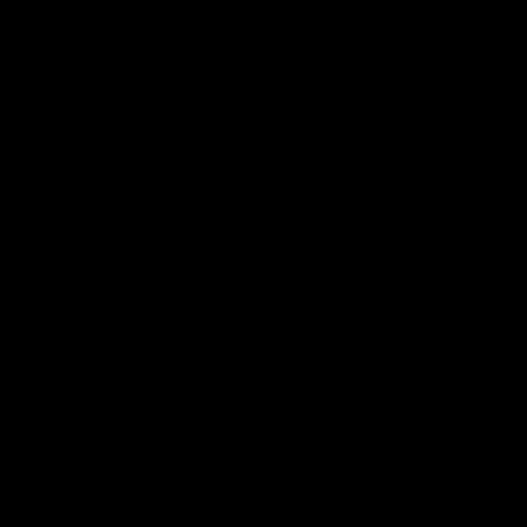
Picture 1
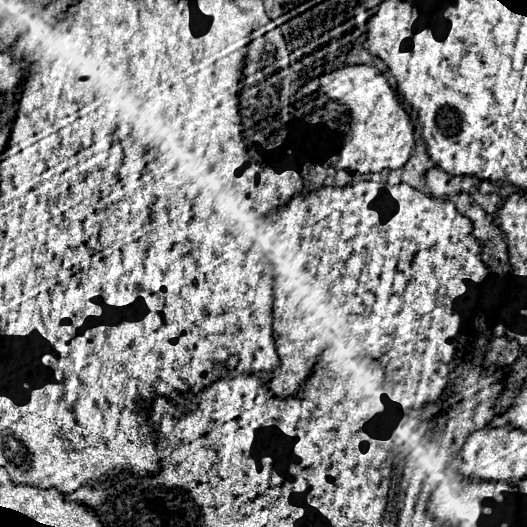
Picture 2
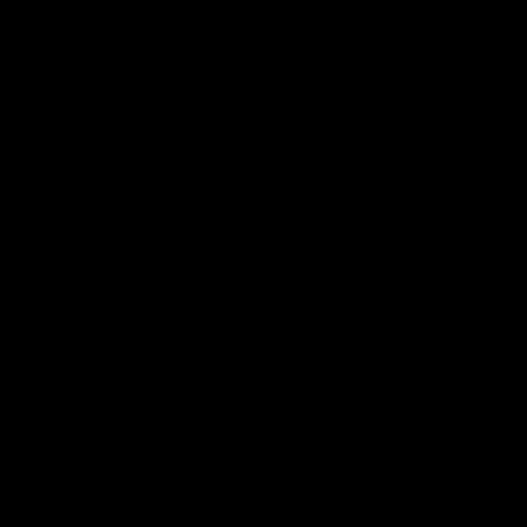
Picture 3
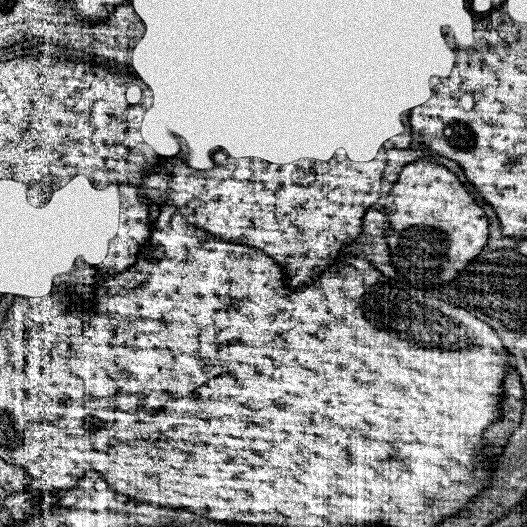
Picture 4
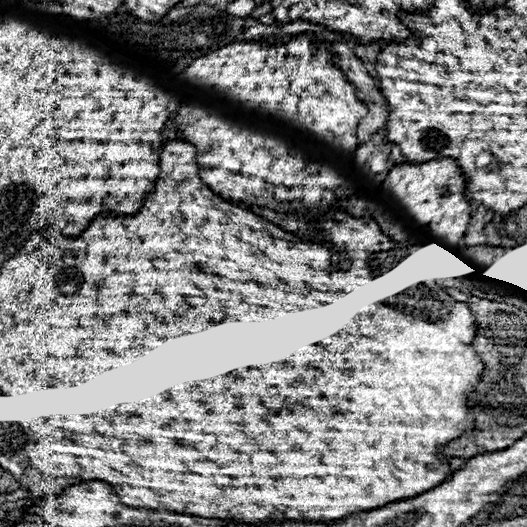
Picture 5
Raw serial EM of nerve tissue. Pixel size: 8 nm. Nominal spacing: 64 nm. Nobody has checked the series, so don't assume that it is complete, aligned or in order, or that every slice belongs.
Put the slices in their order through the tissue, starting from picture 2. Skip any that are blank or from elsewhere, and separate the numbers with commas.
2, 4, 5

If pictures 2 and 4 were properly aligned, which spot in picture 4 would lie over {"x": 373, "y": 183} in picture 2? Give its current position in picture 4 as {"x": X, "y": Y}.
{"x": 379, "y": 191}

